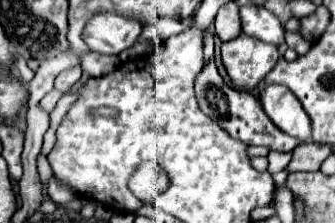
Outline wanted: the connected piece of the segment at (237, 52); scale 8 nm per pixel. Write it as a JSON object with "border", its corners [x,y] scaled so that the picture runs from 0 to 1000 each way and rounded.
{"border":[[[728,148],[663,193],[663,283],[704,399],[758,399],[824,291],[830,256],[830,211]]]}

